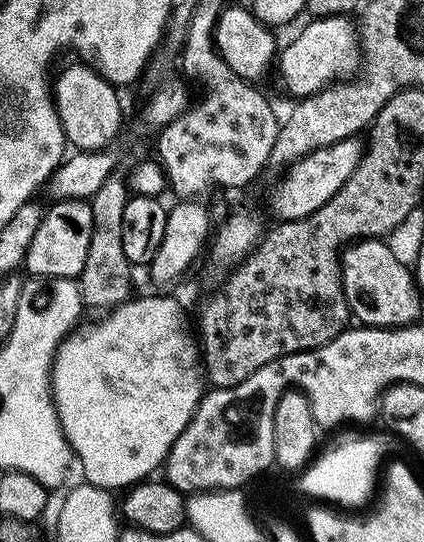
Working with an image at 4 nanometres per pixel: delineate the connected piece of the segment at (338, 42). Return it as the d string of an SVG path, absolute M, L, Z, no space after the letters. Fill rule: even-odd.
M347 17L308 22L308 27L292 41L291 48L282 52L278 60L279 71L283 74L288 93L296 95L296 100L302 101L318 95L326 87L338 84L360 70L361 35L356 24L354 27L351 22Z

